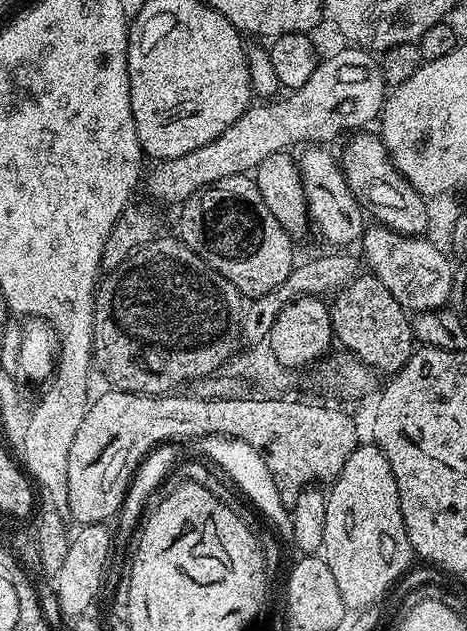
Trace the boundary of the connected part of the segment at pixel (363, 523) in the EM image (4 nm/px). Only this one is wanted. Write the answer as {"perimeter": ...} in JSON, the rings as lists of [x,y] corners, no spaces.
{"perimeter":[[[365,442],[360,443],[357,448],[355,448],[352,454],[349,456],[348,460],[345,462],[344,468],[338,474],[338,476],[332,480],[329,484],[329,489],[326,493],[327,497],[327,505],[325,506],[325,538],[323,539],[323,547],[321,549],[322,555],[325,557],[327,565],[329,566],[329,570],[333,570],[333,578],[337,582],[337,590],[341,590],[341,598],[345,602],[346,607],[351,608],[362,608],[364,610],[370,609],[370,604],[375,604],[379,599],[382,598],[383,595],[386,594],[387,591],[390,590],[391,587],[395,584],[395,579],[402,577],[404,573],[408,571],[412,567],[413,562],[413,553],[411,550],[411,546],[405,546],[405,540],[403,540],[403,536],[399,536],[399,538],[389,538],[389,540],[393,540],[391,544],[387,542],[387,546],[383,546],[383,554],[381,554],[381,536],[379,536],[379,474],[383,474],[383,460],[386,458],[386,454],[379,449],[378,444],[374,442]]]}

